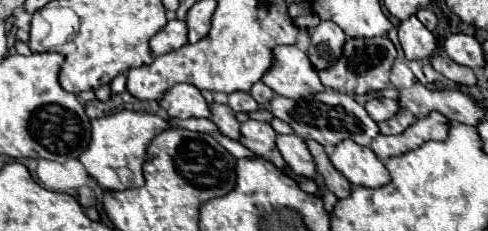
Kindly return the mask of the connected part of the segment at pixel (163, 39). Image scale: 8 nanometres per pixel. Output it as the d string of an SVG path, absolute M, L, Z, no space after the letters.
M171 20L165 24L165 28L161 28L153 38L151 38L151 52L153 56L159 54L167 54L171 50L181 48L183 44L187 44L187 26L181 20Z

